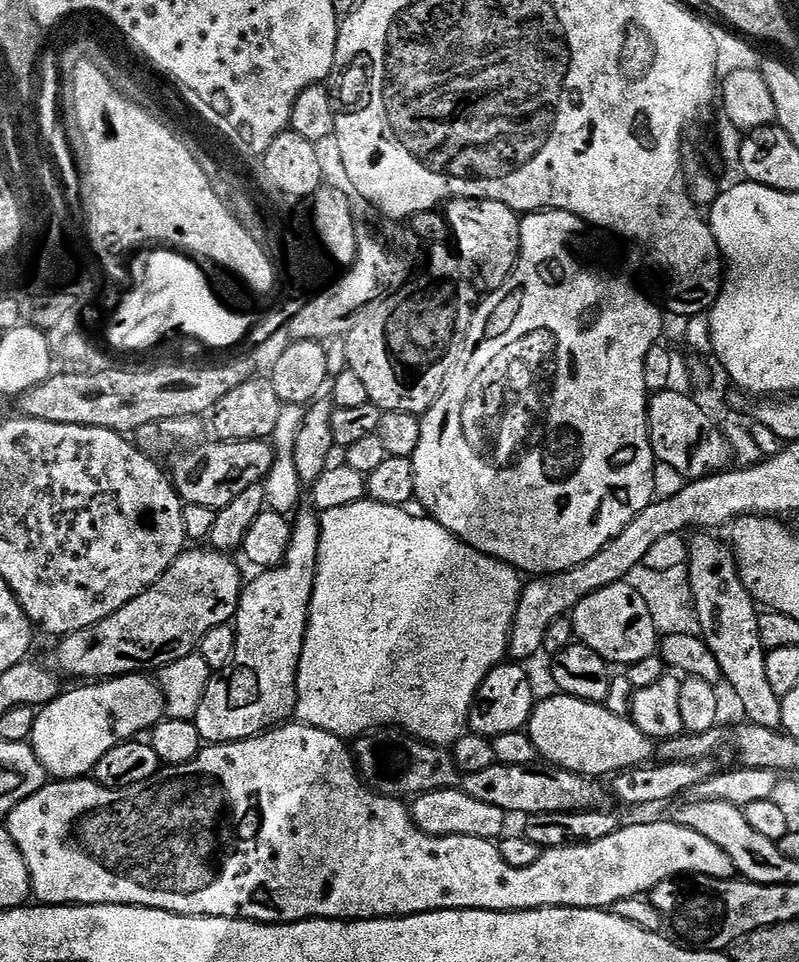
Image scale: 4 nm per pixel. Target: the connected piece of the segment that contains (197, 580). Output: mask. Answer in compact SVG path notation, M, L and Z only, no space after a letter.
M192 546L180 553L180 557L165 570L138 598L126 602L114 614L102 618L89 628L71 632L59 641L56 648L56 664L68 676L77 676L80 682L99 682L113 676L140 674L144 668L159 670L168 664L193 655L199 649L200 639L206 630L229 623L235 617L240 601L242 579L240 568L227 552L218 552L211 546Z

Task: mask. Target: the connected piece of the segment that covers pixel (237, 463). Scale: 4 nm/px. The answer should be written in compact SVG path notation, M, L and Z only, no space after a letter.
M243 440L233 444L208 442L197 447L193 456L176 464L176 473L170 480L184 504L206 506L217 510L225 508L242 490L260 484L274 465L268 440Z

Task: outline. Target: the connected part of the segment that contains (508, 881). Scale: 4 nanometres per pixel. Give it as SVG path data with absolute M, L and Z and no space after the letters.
M284 722L279 726L273 727L271 730L265 730L258 736L251 736L245 740L235 740L229 744L208 744L201 747L200 753L193 760L185 764L174 764L171 766L161 767L159 772L155 772L150 778L146 778L146 782L134 782L134 786L122 786L121 788L107 788L96 783L91 778L81 778L78 780L58 780L55 782L45 783L44 787L38 789L34 794L30 794L30 798L26 798L22 802L18 802L18 806L14 806L14 810L9 812L6 817L6 827L12 841L18 846L18 850L22 854L22 858L28 867L30 882L32 883L32 896L35 897L41 905L55 906L57 904L133 904L139 908L157 908L158 910L166 910L173 912L179 916L225 916L231 920L254 920L261 924L293 924L296 920L350 920L353 918L387 918L390 916L413 916L419 912L441 912L442 910L450 910L451 908L473 908L474 910L486 910L487 912L521 912L530 908L599 908L607 909L614 902L618 902L618 898L626 898L627 896L636 896L643 888L648 888L651 884L667 881L673 876L697 876L698 874L706 874L710 878L722 878L723 880L731 880L737 875L734 862L730 862L730 858L726 858L723 850L718 850L718 846L714 846L714 842L709 842L703 834L698 834L698 830L690 830L686 826L676 824L671 818L664 820L656 820L653 824L628 824L625 828L620 826L613 827L612 831L597 840L590 840L578 844L564 844L560 848L545 848L541 851L536 860L530 862L528 866L510 866L500 856L499 849L493 844L493 841L483 840L482 838L466 838L465 836L431 836L417 828L412 823L412 817L409 809L404 804L403 799L394 796L382 796L378 792L372 791L367 787L363 780L356 775L354 761L349 748L343 739L334 734L330 734L326 730L318 730L309 724L301 724L299 722Z

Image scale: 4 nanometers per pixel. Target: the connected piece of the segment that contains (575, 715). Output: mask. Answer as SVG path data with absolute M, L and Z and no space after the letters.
M555 694L533 707L526 725L526 733L537 757L543 763L562 770L570 770L589 778L611 777L623 768L646 764L653 759L654 744L627 715L619 716L607 706L591 700Z

